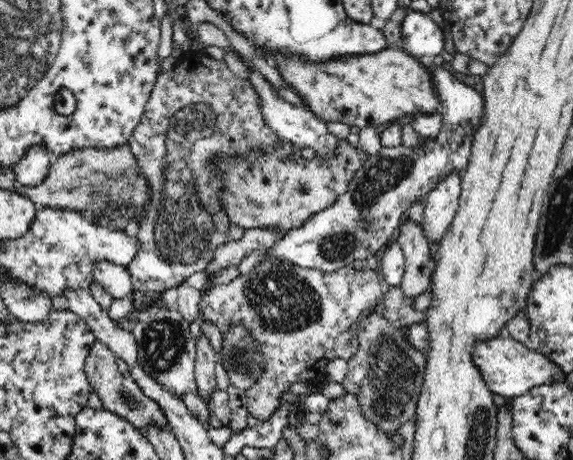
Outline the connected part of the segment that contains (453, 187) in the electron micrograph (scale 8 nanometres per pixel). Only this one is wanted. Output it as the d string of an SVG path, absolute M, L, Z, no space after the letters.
M453 171L423 197L426 206L423 228L430 241L442 240L458 209L461 191L462 173Z

